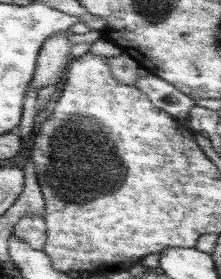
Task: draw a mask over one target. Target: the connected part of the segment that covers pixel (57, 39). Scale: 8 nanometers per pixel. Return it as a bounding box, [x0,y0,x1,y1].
[30,31,72,90]

